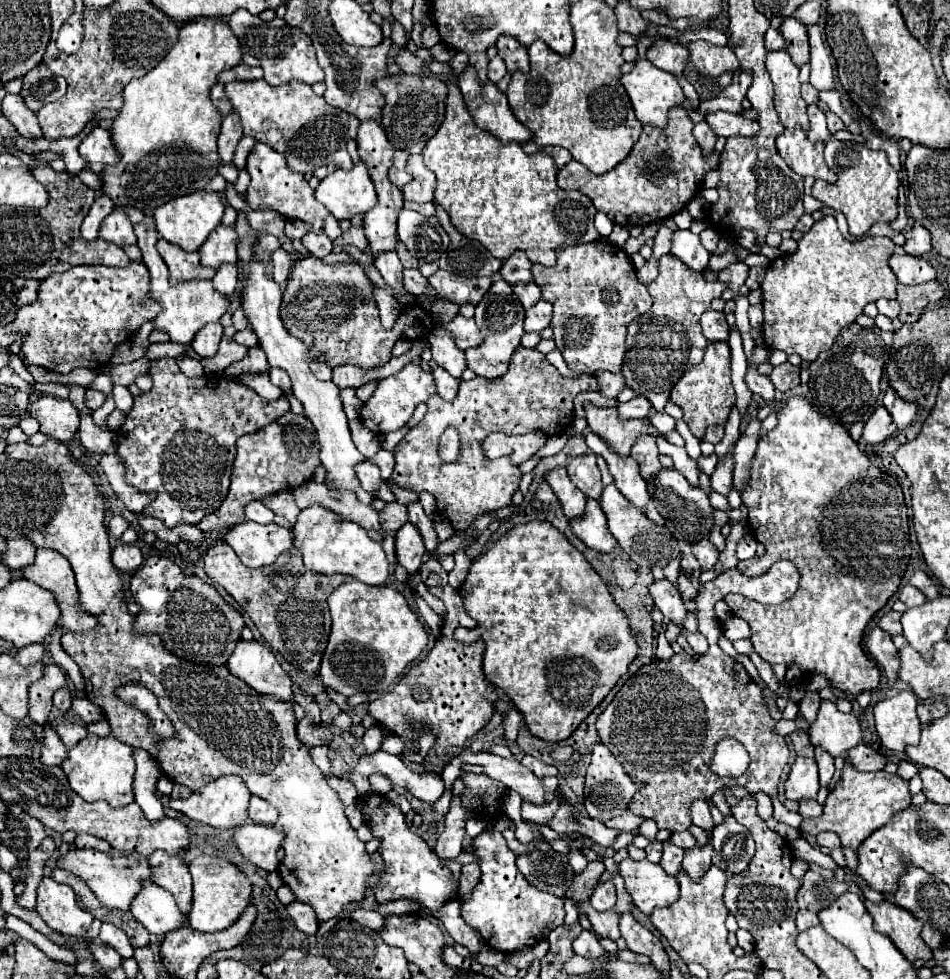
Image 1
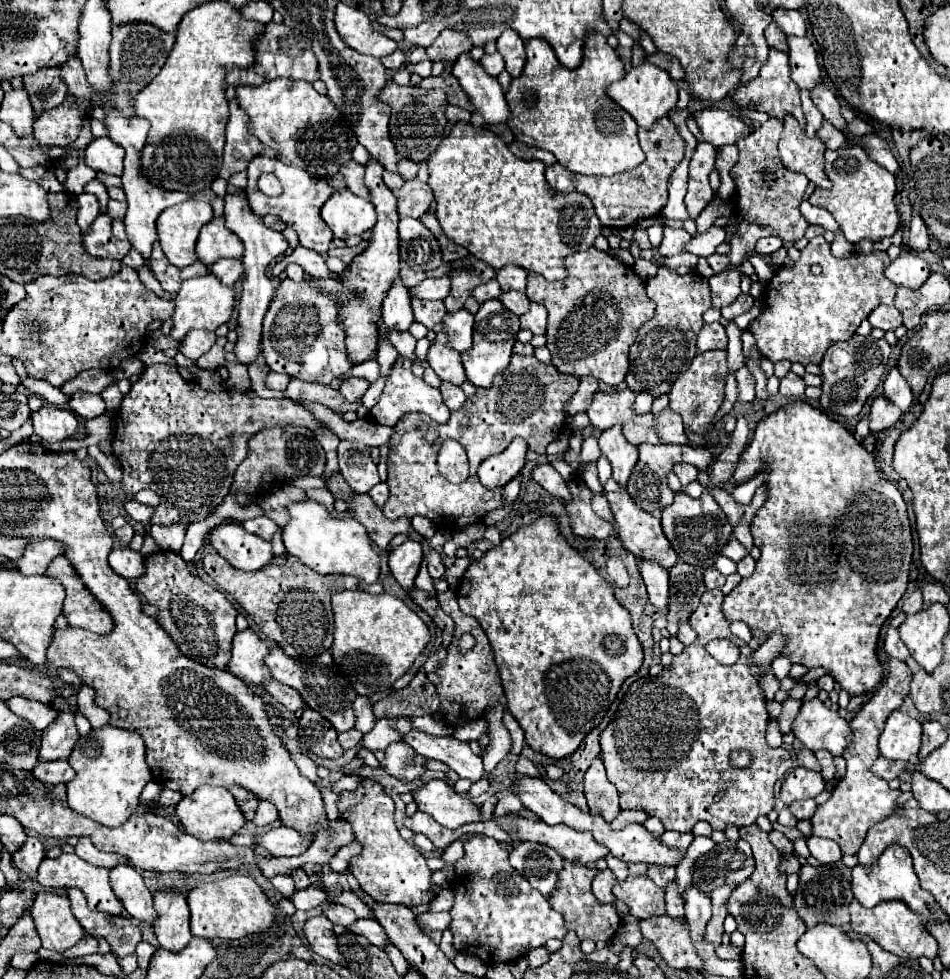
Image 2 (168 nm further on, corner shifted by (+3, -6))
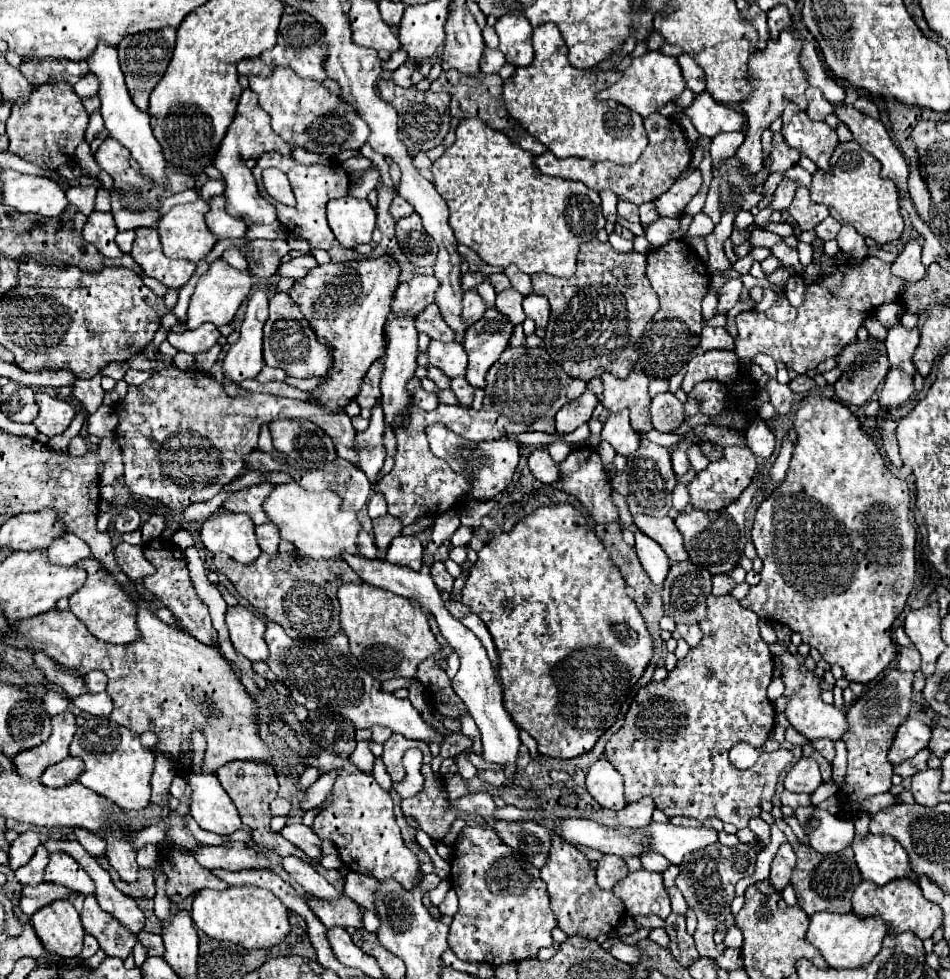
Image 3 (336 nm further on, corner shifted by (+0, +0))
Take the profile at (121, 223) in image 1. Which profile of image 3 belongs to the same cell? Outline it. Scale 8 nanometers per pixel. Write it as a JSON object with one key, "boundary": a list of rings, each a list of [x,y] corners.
{"boundary":[[[93,211],[87,217],[87,223],[83,227],[83,237],[89,243],[93,243],[105,257],[111,257],[111,259],[123,257],[123,251],[115,243],[115,235],[117,235],[117,225],[111,213]]]}

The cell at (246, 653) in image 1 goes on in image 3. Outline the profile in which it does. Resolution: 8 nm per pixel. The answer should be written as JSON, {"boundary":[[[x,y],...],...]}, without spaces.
{"boundary":[[[229,607],[227,609],[227,627],[231,633],[231,643],[237,653],[245,655],[249,661],[265,661],[269,657],[269,647],[263,639],[265,621],[257,617],[247,607]]]}

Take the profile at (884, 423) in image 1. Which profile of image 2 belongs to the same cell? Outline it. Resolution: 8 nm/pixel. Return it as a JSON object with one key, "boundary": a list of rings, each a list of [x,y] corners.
{"boundary":[[[884,395],[876,397],[870,409],[870,431],[878,433],[884,431],[888,427],[892,427],[898,419],[902,417],[900,409],[896,409],[896,405],[892,405],[892,401],[888,401]]]}

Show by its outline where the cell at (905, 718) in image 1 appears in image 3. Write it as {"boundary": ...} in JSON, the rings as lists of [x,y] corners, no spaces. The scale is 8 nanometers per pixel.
{"boundary":[[[907,717],[895,733],[893,747],[889,751],[889,761],[893,765],[897,765],[905,759],[911,759],[917,751],[927,747],[929,739],[931,739],[931,727],[927,727],[925,723],[921,723],[917,719]]]}

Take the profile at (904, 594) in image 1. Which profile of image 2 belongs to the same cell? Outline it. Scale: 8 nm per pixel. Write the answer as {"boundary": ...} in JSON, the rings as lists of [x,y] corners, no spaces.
{"boundary":[[[916,589],[910,597],[904,599],[902,611],[904,611],[906,615],[914,615],[914,613],[920,611],[920,609],[922,609],[922,593],[920,593],[920,589]]]}

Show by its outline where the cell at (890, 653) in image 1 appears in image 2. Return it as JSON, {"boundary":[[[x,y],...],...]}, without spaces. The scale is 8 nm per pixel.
{"boundary":[[[892,657],[886,661],[886,673],[888,673],[886,681],[874,691],[874,695],[868,699],[868,703],[856,713],[856,717],[850,723],[852,731],[854,731],[854,739],[844,749],[844,759],[848,765],[846,775],[836,783],[832,797],[824,805],[820,805],[816,815],[812,817],[814,835],[834,839],[840,845],[844,855],[858,853],[858,849],[866,837],[866,831],[896,811],[894,803],[900,795],[900,791],[892,791],[884,779],[872,775],[872,771],[870,771],[871,764],[880,755],[878,742],[880,733],[884,731],[884,721],[908,697],[910,681],[912,681],[912,671],[908,669],[908,665],[904,661],[898,661]]]}

